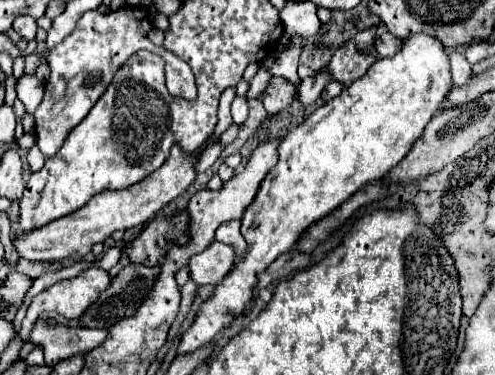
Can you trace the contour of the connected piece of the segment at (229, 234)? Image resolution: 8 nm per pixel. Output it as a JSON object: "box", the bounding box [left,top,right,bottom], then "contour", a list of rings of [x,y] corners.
{"box":[215,219,247,259],"contour":[[[232,219],[220,225],[215,232],[215,239],[231,245],[236,251],[237,259],[241,259],[247,250],[247,244],[240,232],[241,220]]]}

